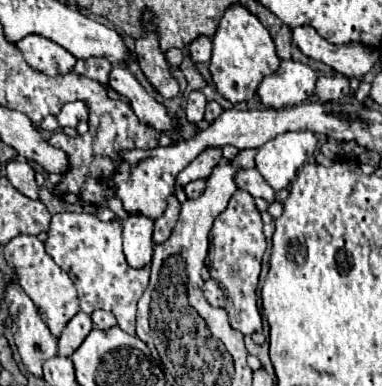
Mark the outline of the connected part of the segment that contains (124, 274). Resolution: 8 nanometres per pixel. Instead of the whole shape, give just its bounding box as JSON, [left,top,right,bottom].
[45,214,149,334]

